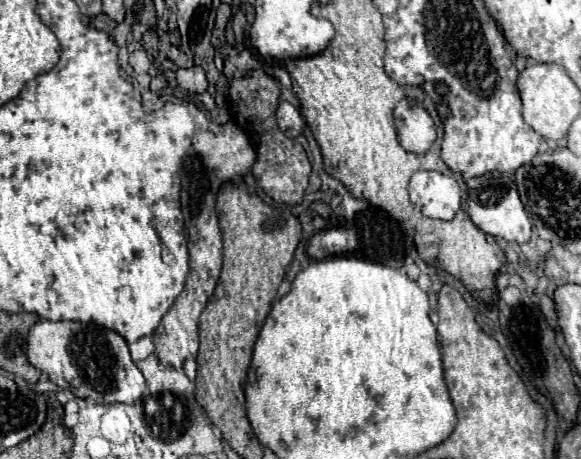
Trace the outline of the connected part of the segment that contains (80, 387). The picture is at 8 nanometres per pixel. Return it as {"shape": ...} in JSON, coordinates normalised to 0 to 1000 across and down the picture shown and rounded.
{"shape":[[[65,699],[46,732],[48,786],[83,813],[86,830],[103,847],[124,852],[131,865],[162,869],[165,878],[234,878],[251,852],[251,826],[224,782],[220,747],[200,721],[162,704],[134,699]]]}

